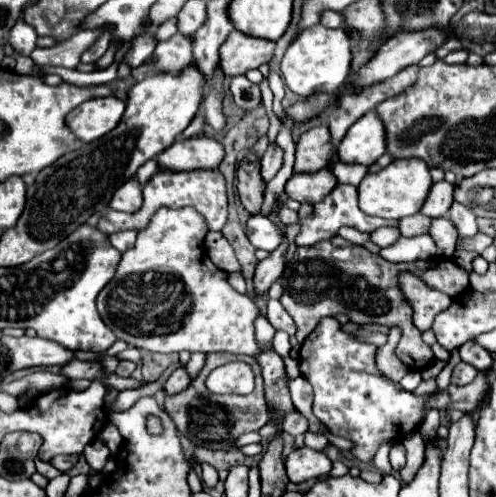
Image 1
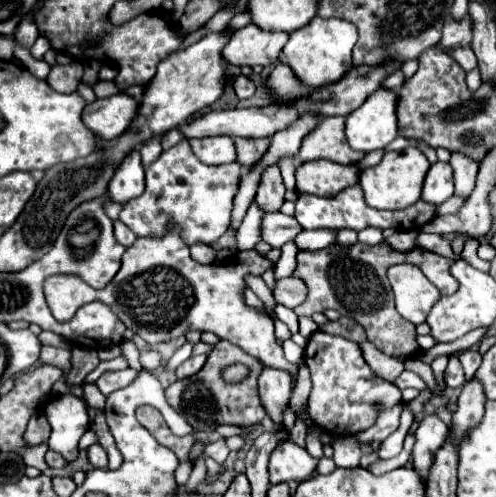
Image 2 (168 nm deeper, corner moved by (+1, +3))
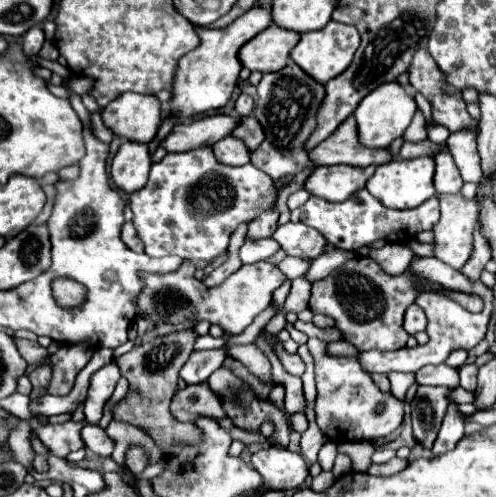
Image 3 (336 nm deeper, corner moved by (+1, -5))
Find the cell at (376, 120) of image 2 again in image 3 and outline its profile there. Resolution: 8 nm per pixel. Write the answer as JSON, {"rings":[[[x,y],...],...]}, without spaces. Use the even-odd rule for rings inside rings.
{"rings":[[[390,82],[390,84],[380,84],[380,88],[372,90],[356,108],[354,116],[358,122],[358,134],[360,134],[360,142],[364,146],[370,148],[388,148],[392,140],[396,140],[398,136],[404,134],[404,130],[408,128],[408,124],[412,122],[412,116],[416,112],[416,102],[414,96],[408,94],[404,90],[404,86],[400,86],[398,82]]]}

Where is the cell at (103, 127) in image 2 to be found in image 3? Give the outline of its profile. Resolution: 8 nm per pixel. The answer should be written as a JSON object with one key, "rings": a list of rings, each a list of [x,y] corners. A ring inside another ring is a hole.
{"rings":[[[124,92],[104,108],[102,120],[116,136],[148,144],[162,122],[160,100],[152,94]]]}

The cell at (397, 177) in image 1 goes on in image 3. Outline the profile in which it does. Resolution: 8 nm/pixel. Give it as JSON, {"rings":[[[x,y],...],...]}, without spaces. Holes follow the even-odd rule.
{"rings":[[[414,158],[414,160],[392,160],[388,164],[376,166],[376,172],[366,184],[368,192],[376,196],[384,206],[404,210],[404,208],[416,208],[428,198],[436,196],[434,188],[434,158]]]}

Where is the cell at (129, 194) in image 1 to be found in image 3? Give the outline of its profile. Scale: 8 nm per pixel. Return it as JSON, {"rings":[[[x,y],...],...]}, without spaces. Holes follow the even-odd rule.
{"rings":[[[124,142],[112,160],[110,174],[118,188],[122,188],[126,194],[132,194],[136,188],[146,184],[150,164],[148,144]]]}

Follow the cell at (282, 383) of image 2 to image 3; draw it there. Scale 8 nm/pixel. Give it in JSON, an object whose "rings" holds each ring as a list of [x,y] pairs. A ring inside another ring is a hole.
{"rings":[[[234,344],[226,348],[226,354],[240,364],[244,364],[252,374],[262,376],[262,380],[272,380],[270,374],[270,360],[256,344]]]}

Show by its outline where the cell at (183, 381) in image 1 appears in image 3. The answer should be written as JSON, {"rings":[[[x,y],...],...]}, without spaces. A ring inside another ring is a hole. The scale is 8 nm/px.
{"rings":[[[218,348],[218,350],[194,350],[192,356],[188,358],[188,362],[184,364],[184,368],[180,370],[180,376],[186,384],[200,384],[206,382],[208,376],[222,366],[226,358],[226,350]]]}

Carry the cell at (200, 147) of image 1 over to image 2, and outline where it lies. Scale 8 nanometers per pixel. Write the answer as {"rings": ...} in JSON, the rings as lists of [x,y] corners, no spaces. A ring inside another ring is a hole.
{"rings":[[[212,136],[212,138],[192,138],[188,140],[192,152],[204,164],[230,164],[236,160],[234,142],[230,136]]]}

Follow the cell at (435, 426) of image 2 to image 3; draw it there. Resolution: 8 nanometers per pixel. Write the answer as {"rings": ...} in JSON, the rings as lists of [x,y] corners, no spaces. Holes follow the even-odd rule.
{"rings":[[[418,386],[414,400],[410,402],[412,412],[412,428],[416,440],[424,448],[432,448],[436,440],[436,432],[440,430],[440,420],[444,418],[444,408],[448,400],[456,402],[472,402],[476,396],[466,392],[464,388],[450,390],[446,386]]]}

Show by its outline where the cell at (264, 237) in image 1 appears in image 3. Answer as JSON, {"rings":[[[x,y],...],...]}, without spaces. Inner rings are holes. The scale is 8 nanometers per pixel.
{"rings":[[[288,222],[284,226],[278,226],[272,238],[282,246],[282,250],[288,256],[296,256],[304,260],[318,258],[328,244],[328,240],[316,228],[308,228],[302,222],[300,224]]]}

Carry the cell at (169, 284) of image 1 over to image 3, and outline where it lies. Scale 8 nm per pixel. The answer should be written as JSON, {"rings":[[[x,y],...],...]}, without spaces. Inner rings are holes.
{"rings":[[[264,260],[244,264],[238,272],[228,276],[226,282],[216,288],[204,288],[204,284],[194,278],[194,272],[194,264],[184,264],[184,268],[164,276],[144,276],[146,286],[136,300],[138,310],[144,312],[156,326],[162,322],[180,324],[186,320],[208,320],[210,324],[222,326],[224,332],[242,334],[244,328],[250,326],[252,320],[270,306],[272,292],[286,282],[286,276],[280,272],[280,268]]]}

